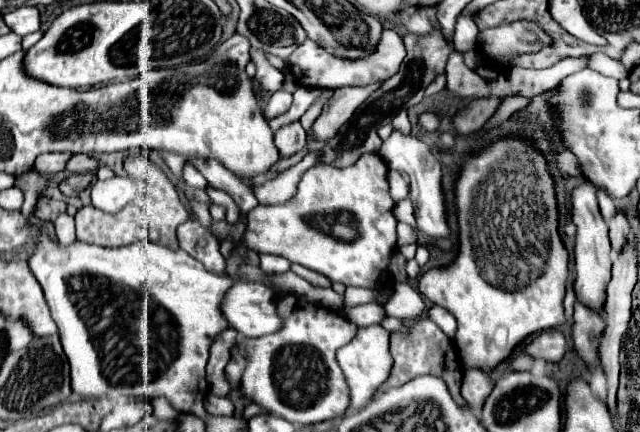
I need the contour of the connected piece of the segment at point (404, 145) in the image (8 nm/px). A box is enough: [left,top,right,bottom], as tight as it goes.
[379,130,451,246]

